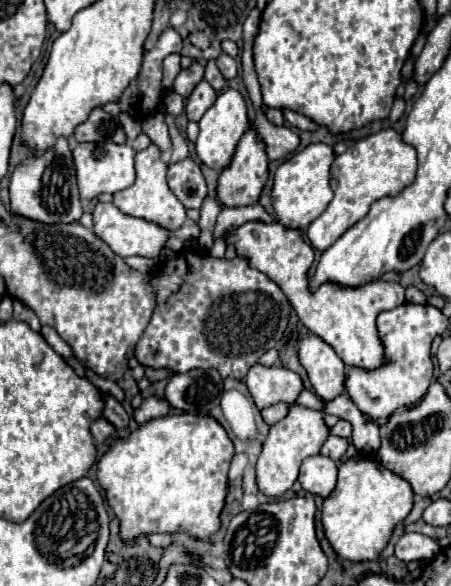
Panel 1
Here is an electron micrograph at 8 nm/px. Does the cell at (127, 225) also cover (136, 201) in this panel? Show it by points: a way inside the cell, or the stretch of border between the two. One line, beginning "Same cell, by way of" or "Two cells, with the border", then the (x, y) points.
Two cells, with the border (112, 202), (114, 206), (117, 206), (128, 216), (143, 218), (148, 220), (148, 222), (154, 222), (158, 226), (170, 229)

